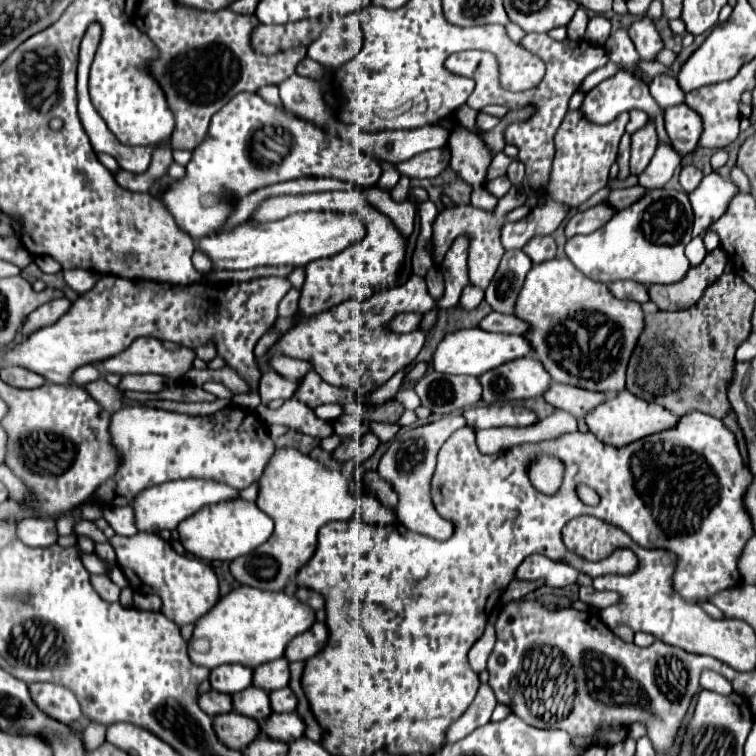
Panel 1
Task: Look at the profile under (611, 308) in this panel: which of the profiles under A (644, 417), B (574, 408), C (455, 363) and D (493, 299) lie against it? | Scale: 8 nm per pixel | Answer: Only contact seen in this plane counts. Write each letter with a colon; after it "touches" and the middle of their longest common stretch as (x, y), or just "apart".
A: touches (616, 393)
B: touches (581, 387)
C: touches (530, 344)
D: touches (521, 289)

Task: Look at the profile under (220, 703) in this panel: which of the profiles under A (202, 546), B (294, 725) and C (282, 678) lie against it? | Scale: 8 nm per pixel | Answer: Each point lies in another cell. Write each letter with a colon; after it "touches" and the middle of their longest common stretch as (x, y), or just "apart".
A: apart
B: apart
C: apart

